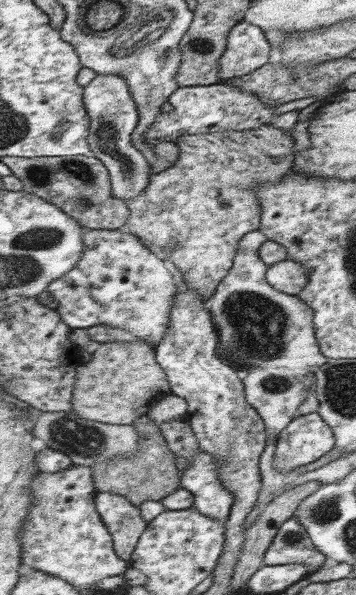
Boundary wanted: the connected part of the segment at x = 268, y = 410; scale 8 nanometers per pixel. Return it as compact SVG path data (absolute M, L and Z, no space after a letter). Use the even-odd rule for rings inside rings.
M252 230L240 240L232 268L218 285L214 296L210 298L209 308L218 327L218 340L221 340L222 345L220 350L234 367L240 365L248 370L242 377L247 399L254 408L257 408L267 426L269 434L267 447L260 456L262 487L268 492L282 494L294 488L295 468L312 464L334 450L337 436L319 412L298 415L298 408L308 398L308 392L312 388L312 380L308 374L316 372L330 358L321 351L316 338L315 310L300 297L275 289L267 279L269 267L264 264L257 251L266 240L260 230Z

